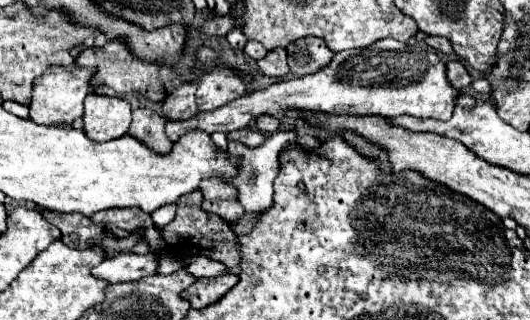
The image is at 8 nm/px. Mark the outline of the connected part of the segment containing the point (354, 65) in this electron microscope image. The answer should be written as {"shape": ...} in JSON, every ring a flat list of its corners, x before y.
{"shape":[[380,39,368,49,334,53,334,59,326,67,322,67,322,71,270,85,268,89,254,91,214,111,198,113,188,121,168,121,166,135,170,137,170,141,176,141,190,129,202,129,206,133,238,131,246,127,250,119,262,113,274,113,274,107,298,111,322,111,332,115,398,117,408,113,414,117,432,117,446,121,452,117,454,99,458,95,460,91,456,91,446,79,446,63,438,51,420,43]]}

